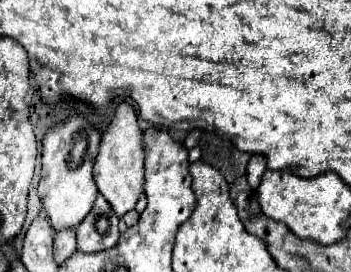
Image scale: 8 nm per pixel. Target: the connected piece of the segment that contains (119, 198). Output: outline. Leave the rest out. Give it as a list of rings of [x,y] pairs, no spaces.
[[[118,102],[116,114],[106,126],[100,150],[94,160],[94,180],[100,194],[110,202],[112,210],[118,216],[124,216],[128,210],[134,210],[134,204],[144,188],[144,150],[142,150],[142,130],[136,122],[136,112],[128,102]]]

